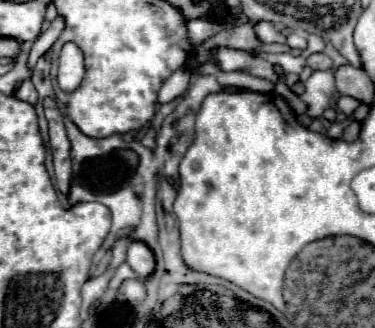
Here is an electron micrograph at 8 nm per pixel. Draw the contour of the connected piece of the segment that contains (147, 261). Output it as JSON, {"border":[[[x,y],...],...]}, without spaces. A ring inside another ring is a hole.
{"border":[[[132,240],[130,242],[130,246],[128,246],[128,260],[126,262],[132,266],[132,270],[140,278],[152,276],[154,266],[156,266],[156,260],[154,260],[152,250],[144,242],[140,242],[140,240]]]}

